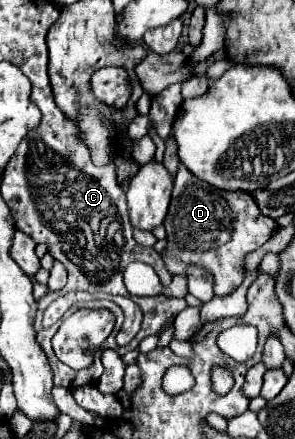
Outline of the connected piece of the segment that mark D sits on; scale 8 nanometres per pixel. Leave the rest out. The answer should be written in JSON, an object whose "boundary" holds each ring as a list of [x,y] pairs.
{"boundary":[[[179,165],[179,173],[175,175],[173,199],[165,219],[165,229],[169,233],[169,243],[161,253],[171,275],[185,275],[185,267],[189,263],[197,265],[219,265],[213,271],[215,275],[215,291],[219,295],[233,293],[245,279],[245,257],[259,249],[269,237],[279,229],[277,221],[265,217],[255,199],[245,191],[219,191],[209,183],[201,183]]]}

